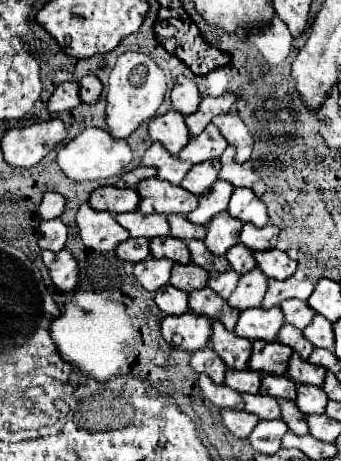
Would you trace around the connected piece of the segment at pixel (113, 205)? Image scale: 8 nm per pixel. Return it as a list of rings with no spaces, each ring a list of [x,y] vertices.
[[[106,185],[100,189],[94,189],[90,195],[90,207],[104,209],[110,213],[124,213],[124,211],[136,211],[140,205],[140,195],[136,189],[120,189],[114,185]]]

